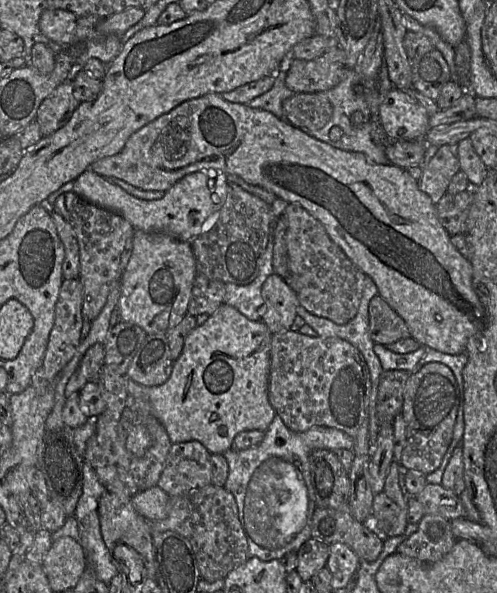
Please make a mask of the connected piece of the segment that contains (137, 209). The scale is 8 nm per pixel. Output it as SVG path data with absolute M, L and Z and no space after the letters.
M92 170L73 181L73 191L85 200L119 213L135 230L160 232L191 242L216 221L227 194L227 175L220 171L199 171L184 176L157 200L138 199Z

